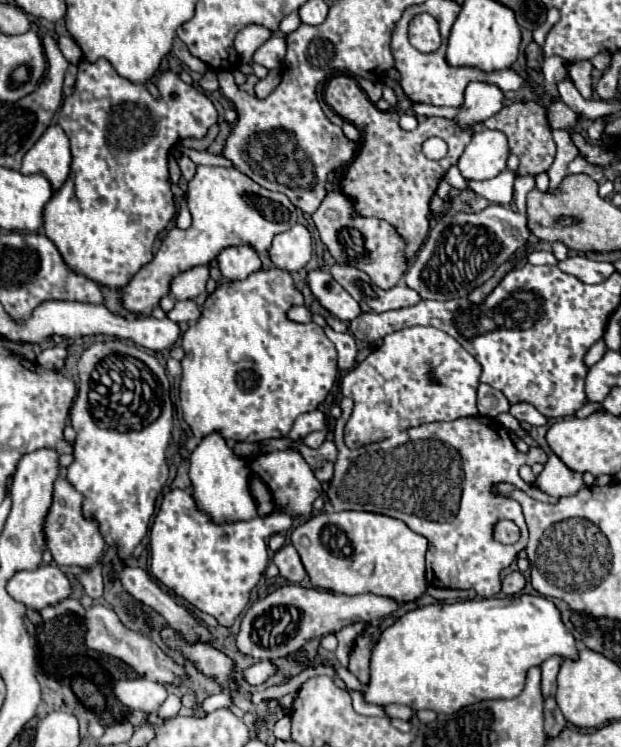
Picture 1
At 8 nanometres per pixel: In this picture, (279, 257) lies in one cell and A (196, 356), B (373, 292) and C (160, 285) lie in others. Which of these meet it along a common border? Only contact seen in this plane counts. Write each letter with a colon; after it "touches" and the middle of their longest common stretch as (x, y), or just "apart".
A: touches (282, 269)
B: apart
C: touches (279, 233)

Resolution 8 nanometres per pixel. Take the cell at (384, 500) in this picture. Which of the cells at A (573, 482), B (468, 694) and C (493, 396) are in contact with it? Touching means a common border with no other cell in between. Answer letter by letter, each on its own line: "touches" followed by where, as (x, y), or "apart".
A: touches (545, 492)
B: touches (489, 597)
C: touches (487, 416)

